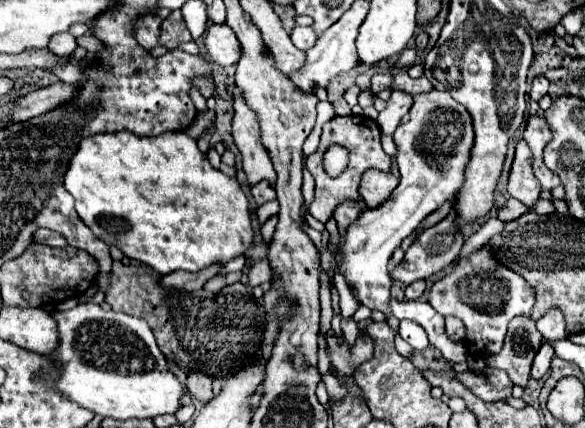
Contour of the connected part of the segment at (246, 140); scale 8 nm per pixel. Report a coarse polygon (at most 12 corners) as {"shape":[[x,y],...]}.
{"shape":[[234,88],[232,138],[250,184],[276,180],[260,124]]}

